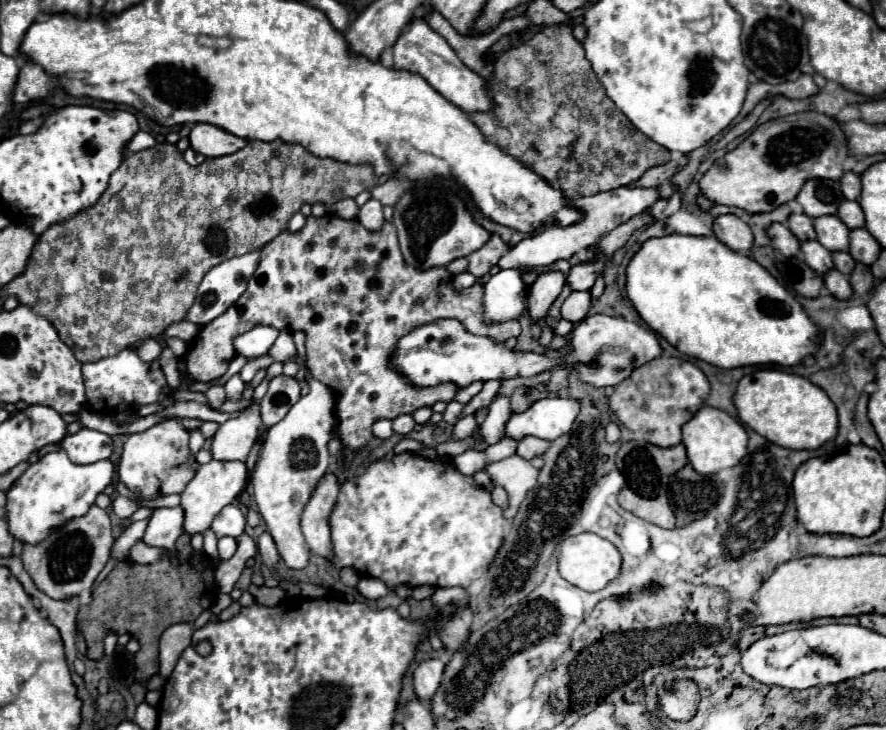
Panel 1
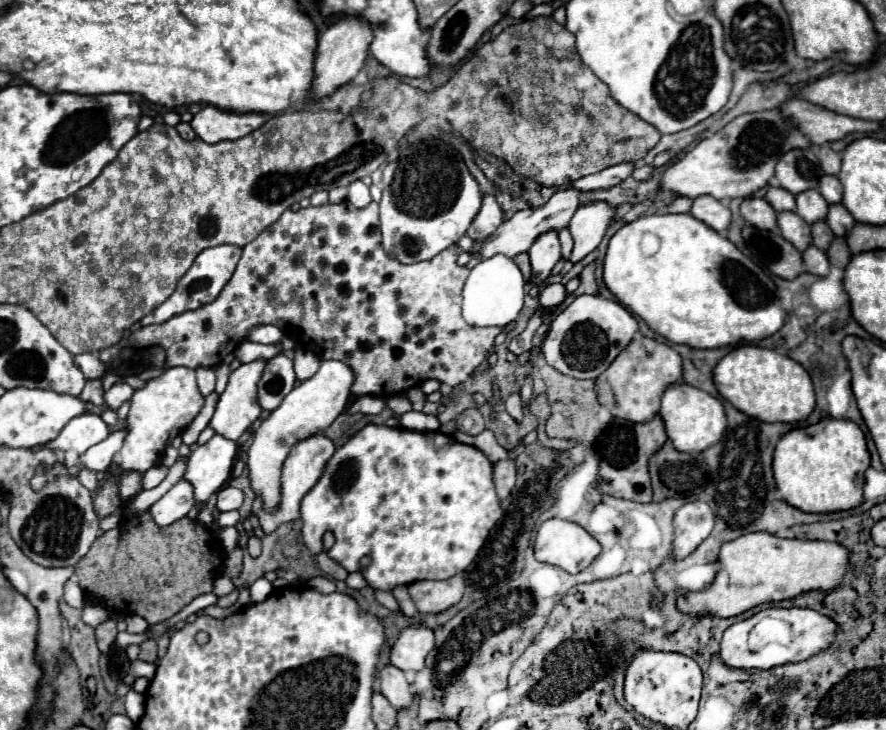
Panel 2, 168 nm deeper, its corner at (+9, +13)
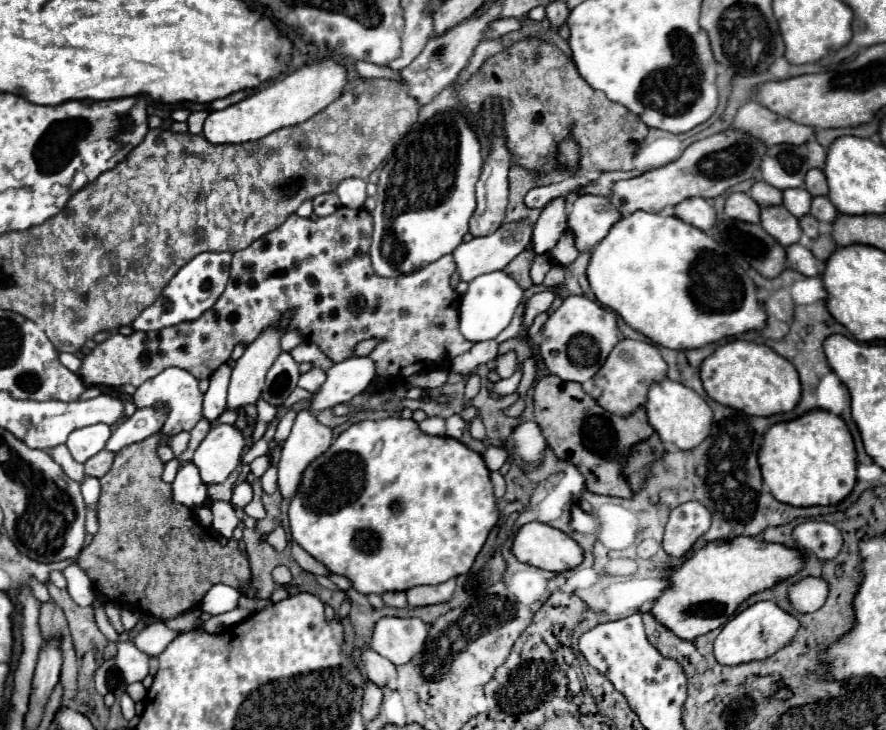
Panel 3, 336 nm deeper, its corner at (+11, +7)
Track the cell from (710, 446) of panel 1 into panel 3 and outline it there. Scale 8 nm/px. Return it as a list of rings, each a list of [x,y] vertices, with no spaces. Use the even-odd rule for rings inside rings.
[[[664,379],[658,385],[652,385],[648,391],[648,401],[646,401],[646,413],[648,413],[648,421],[654,427],[654,431],[662,437],[662,441],[674,449],[680,451],[688,451],[698,447],[712,431],[712,419],[714,413],[710,409],[710,405],[698,395],[694,393],[690,387]]]

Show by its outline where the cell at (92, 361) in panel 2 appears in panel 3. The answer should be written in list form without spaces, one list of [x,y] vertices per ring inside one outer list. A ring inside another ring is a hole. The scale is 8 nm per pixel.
[[[60,353],[60,363],[64,367],[68,367],[72,373],[78,373],[80,367],[82,367],[82,361],[76,355],[72,355],[72,353]]]

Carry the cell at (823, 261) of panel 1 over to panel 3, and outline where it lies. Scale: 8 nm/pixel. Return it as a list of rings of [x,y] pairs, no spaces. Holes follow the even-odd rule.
[[[784,205],[762,209],[760,225],[784,247],[798,243],[802,237],[802,229],[800,229],[798,219]]]

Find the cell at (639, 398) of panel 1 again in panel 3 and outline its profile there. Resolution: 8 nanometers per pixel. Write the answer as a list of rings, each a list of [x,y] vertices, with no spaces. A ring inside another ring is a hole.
[[[622,339],[612,349],[610,357],[606,359],[606,365],[602,365],[602,369],[594,375],[594,385],[600,389],[600,397],[596,399],[596,403],[614,415],[628,417],[636,409],[646,405],[650,385],[666,379],[666,373],[668,373],[668,365],[654,345],[644,341]]]

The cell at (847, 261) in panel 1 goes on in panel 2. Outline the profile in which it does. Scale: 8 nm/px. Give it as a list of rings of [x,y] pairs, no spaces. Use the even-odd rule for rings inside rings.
[[[816,221],[816,223],[812,223],[810,229],[812,229],[812,245],[816,245],[822,251],[826,251],[830,241],[832,241],[832,237],[834,237],[830,227],[828,227],[828,223],[826,221]]]

